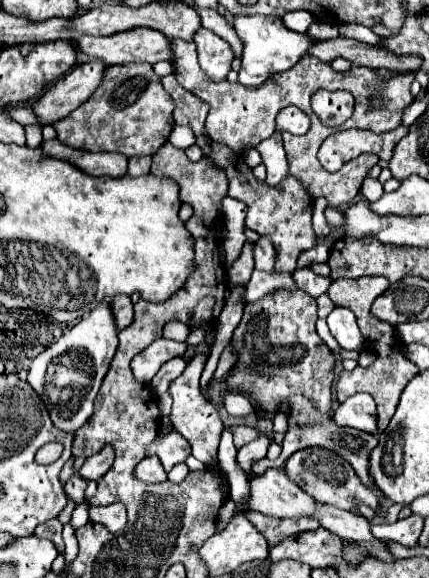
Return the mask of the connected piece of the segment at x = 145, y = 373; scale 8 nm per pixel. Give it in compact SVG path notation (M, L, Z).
M156 339L152 345L148 345L140 355L132 359L132 373L136 381L150 383L150 379L156 375L156 371L170 359L182 357L186 353L186 343L172 341L172 339Z

